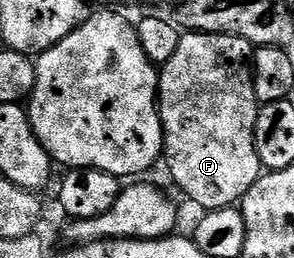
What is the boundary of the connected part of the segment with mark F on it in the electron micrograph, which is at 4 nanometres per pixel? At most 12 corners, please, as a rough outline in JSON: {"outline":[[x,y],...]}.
{"outline":[[185,32],[159,72],[163,164],[201,210],[263,175],[243,38]]}

